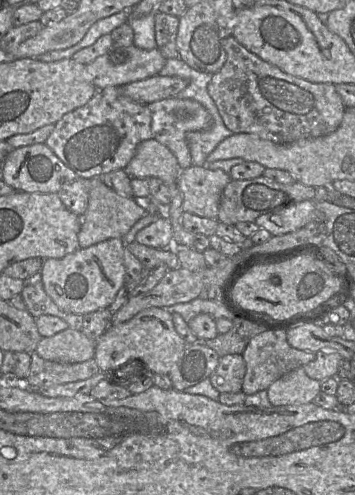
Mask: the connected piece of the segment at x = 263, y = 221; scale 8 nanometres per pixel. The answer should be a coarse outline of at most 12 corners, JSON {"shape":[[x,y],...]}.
{"shape":[[314,200],[259,216],[255,223],[272,236],[307,224]]}

